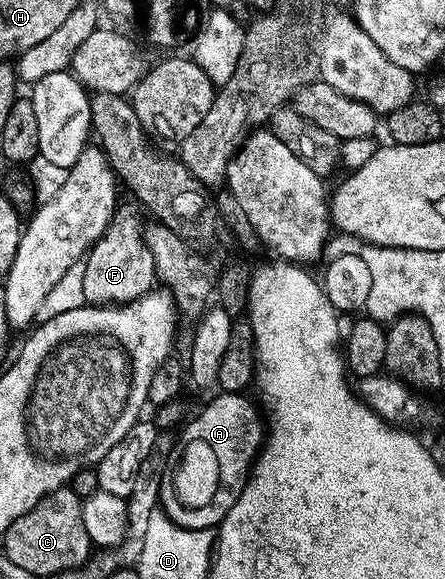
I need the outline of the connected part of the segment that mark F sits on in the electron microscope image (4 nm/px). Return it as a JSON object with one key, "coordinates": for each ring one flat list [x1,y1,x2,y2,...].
{"coordinates":[[123,214,113,217,105,232,88,249,83,266,84,298,88,302,138,300,153,287,157,279,154,258,144,245,142,224,139,224,134,217]]}

